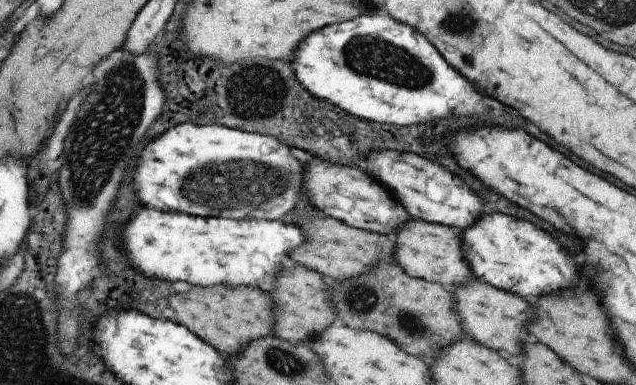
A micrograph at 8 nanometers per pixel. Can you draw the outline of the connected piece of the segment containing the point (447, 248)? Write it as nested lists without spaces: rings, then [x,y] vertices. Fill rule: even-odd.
[[[410,218],[394,235],[395,248],[390,260],[407,276],[422,278],[448,289],[453,285],[465,284],[473,277],[467,262],[463,260],[462,236],[452,227]]]

